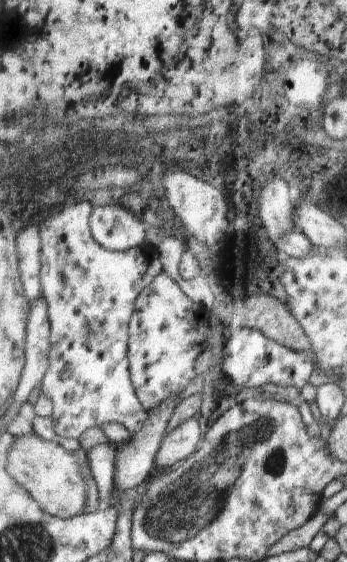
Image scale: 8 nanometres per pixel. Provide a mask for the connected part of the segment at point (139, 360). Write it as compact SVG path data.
M164 270L156 281L144 289L137 301L137 311L131 323L131 342L129 356L133 382L142 403L147 409L157 409L172 394L180 394L196 377L198 357L208 347L208 331L210 331L209 314L212 311L206 306L196 303L182 289L173 275Z

